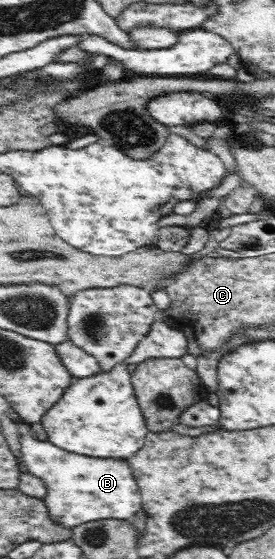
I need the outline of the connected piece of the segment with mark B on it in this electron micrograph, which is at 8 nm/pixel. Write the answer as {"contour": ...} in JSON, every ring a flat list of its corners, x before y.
{"contour":[[30,425,19,426,20,457,27,472,43,479,47,486,48,514,56,525,65,529,76,525,97,521,99,519,131,520,135,513,142,509,142,499,129,463,123,459,92,458,91,456,74,454,49,440,41,441,29,434]]}

